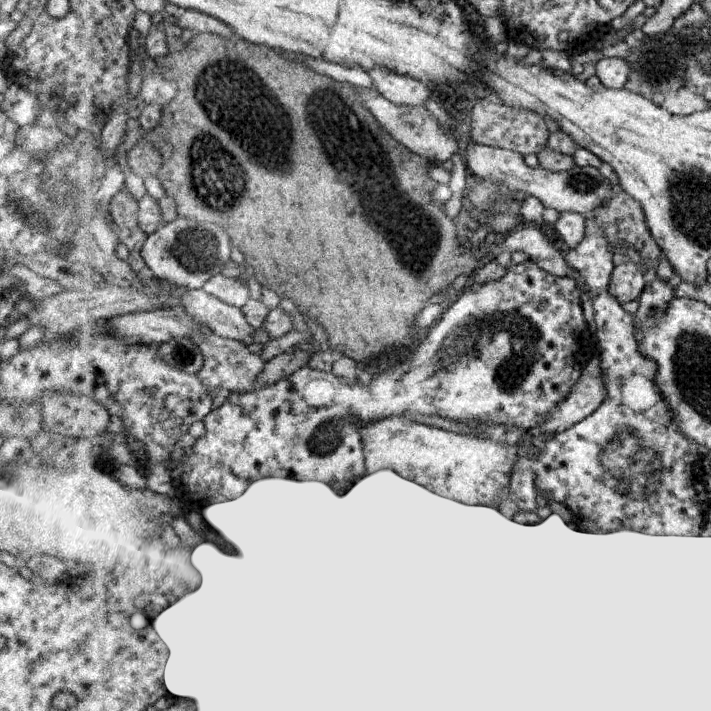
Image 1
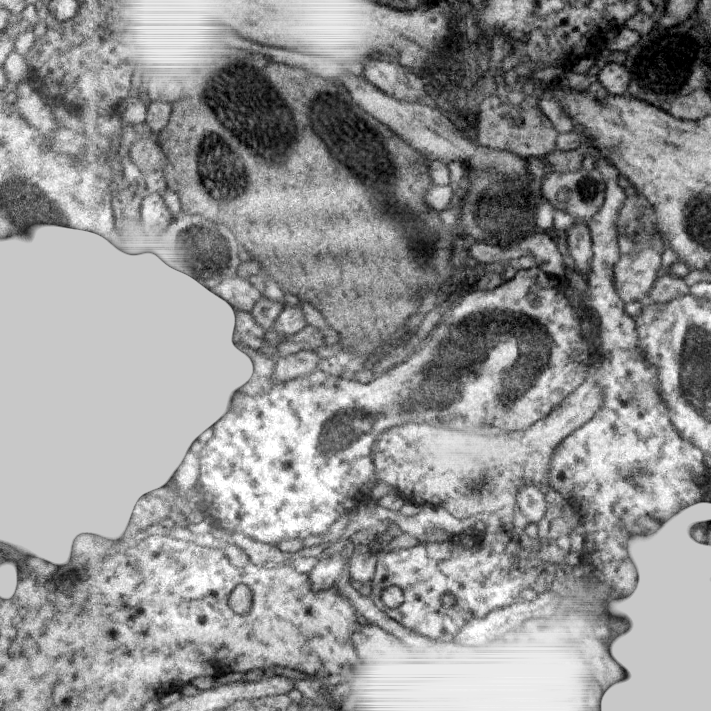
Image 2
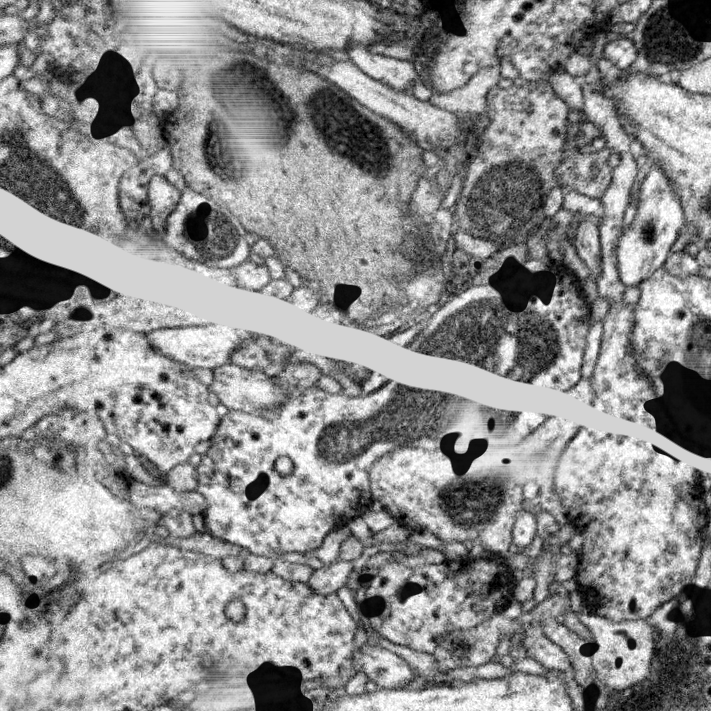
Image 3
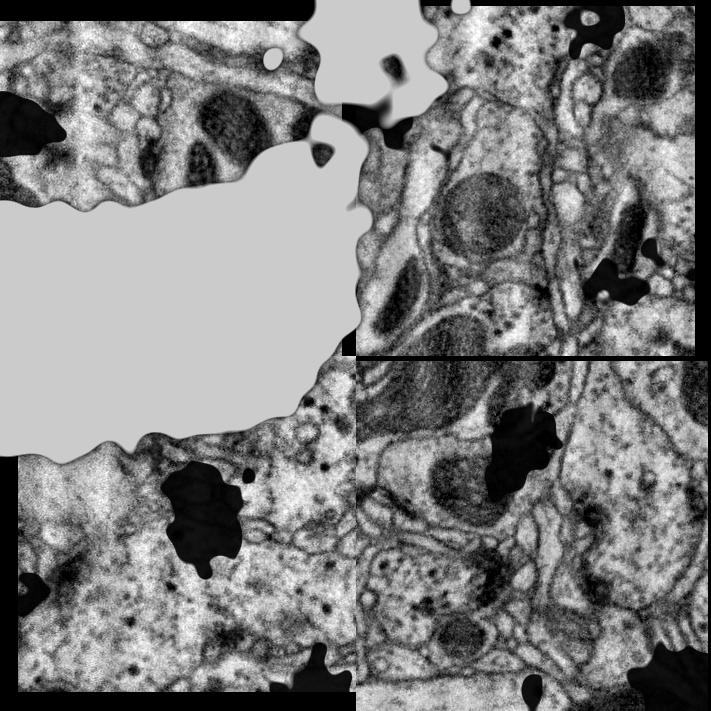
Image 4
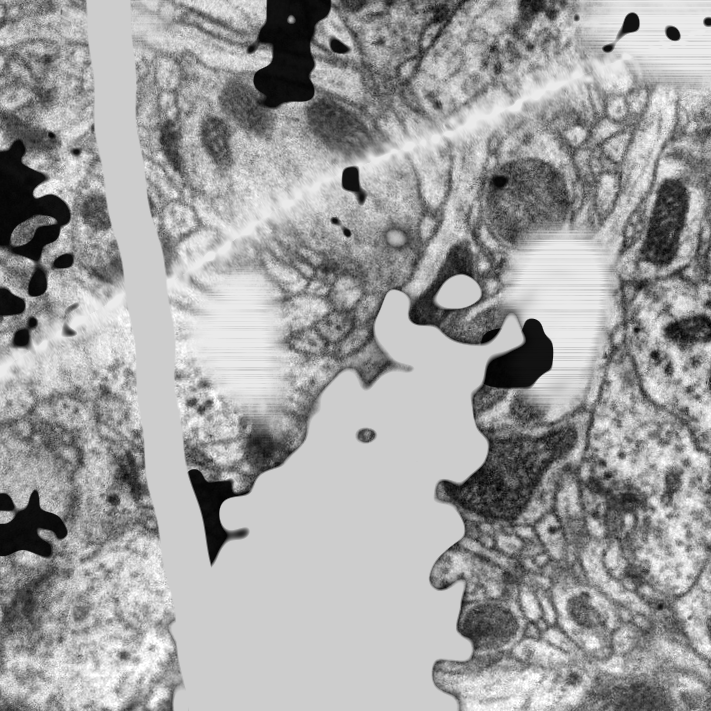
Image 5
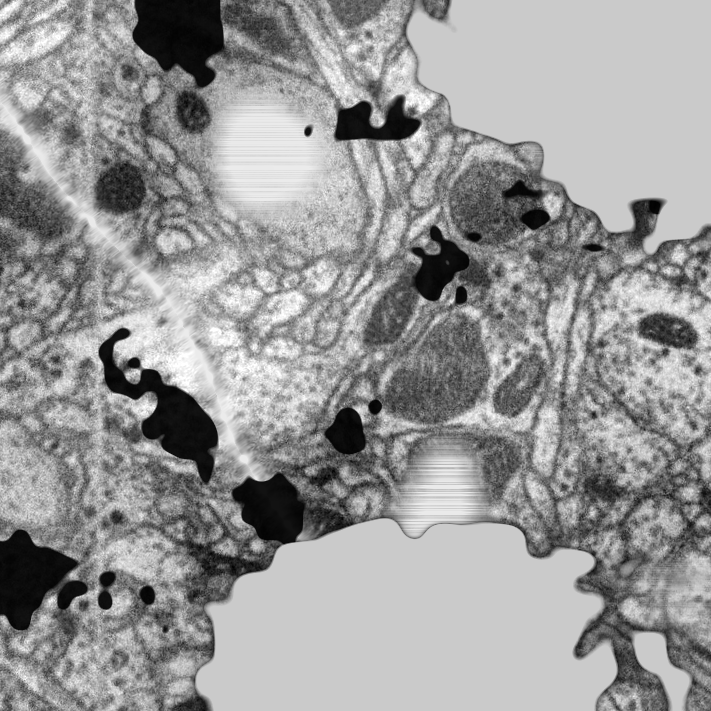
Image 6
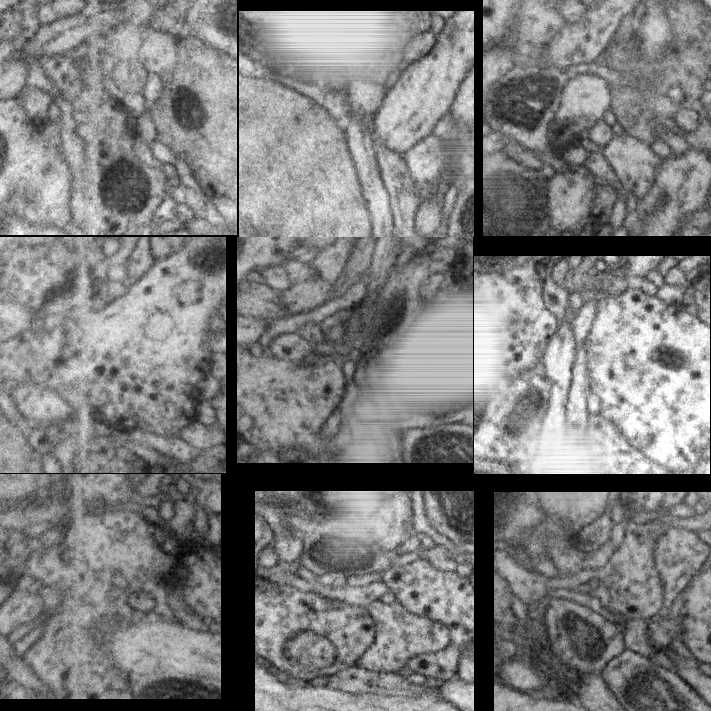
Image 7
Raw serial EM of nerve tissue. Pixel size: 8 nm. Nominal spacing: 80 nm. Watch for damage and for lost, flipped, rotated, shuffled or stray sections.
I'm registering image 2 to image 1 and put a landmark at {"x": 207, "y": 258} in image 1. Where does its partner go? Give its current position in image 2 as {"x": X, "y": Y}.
{"x": 214, "y": 260}

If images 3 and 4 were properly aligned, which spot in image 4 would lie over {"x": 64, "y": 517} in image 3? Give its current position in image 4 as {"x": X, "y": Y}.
{"x": 84, "y": 489}

